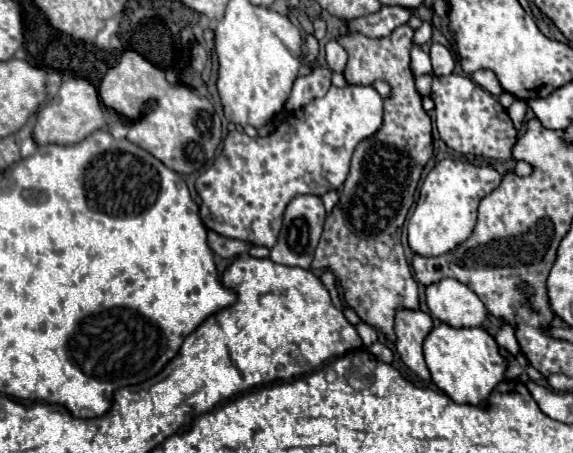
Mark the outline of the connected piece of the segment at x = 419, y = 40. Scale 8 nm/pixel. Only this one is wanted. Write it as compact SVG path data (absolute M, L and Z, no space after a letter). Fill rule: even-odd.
M424 23L420 29L416 29L414 43L416 45L424 45L424 43L430 41L430 37L432 37L432 23Z

